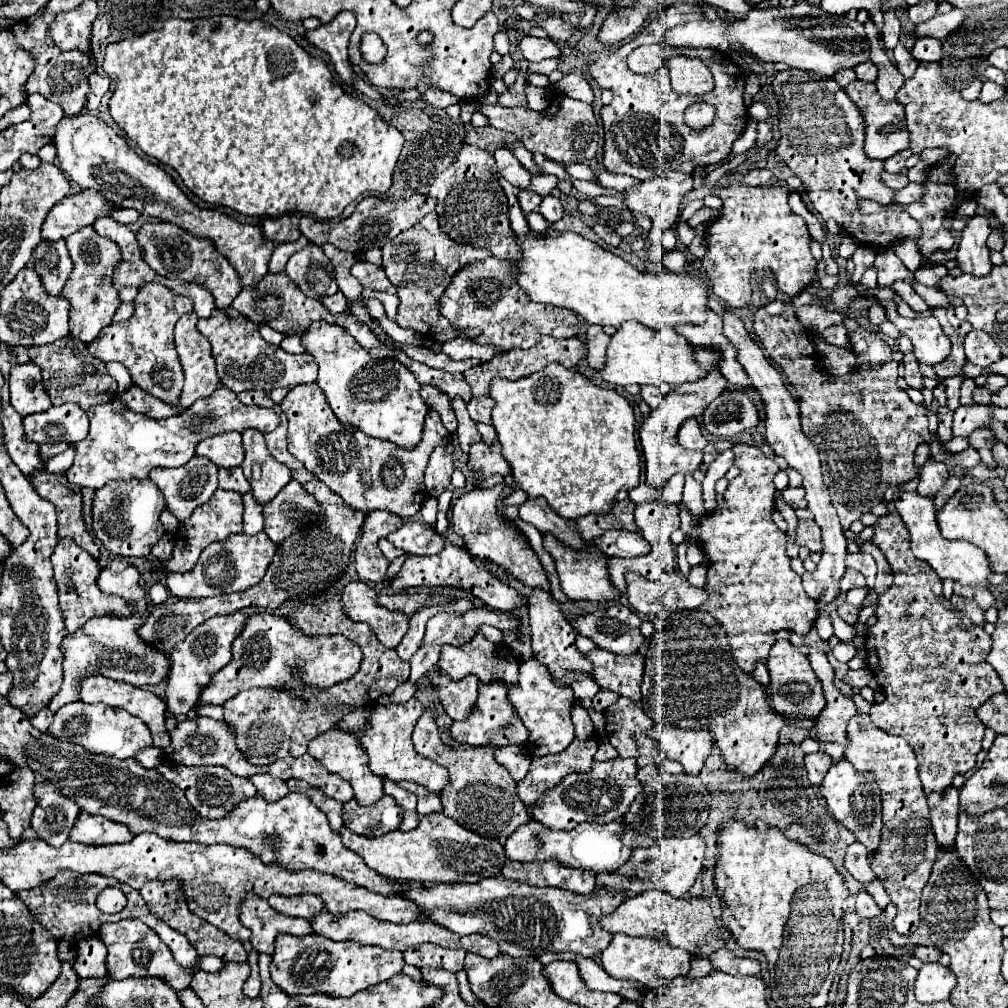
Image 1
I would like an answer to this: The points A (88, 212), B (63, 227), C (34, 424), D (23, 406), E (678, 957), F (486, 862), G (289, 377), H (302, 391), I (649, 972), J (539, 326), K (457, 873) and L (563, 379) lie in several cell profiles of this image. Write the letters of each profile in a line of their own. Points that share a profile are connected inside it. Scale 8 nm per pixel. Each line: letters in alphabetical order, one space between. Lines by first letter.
A B
C
D
E I
F K
G
H
J
L

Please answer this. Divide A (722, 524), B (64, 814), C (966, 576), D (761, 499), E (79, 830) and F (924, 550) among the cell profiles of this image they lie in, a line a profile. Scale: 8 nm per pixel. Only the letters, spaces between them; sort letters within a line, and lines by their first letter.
A D
B
C F
E

